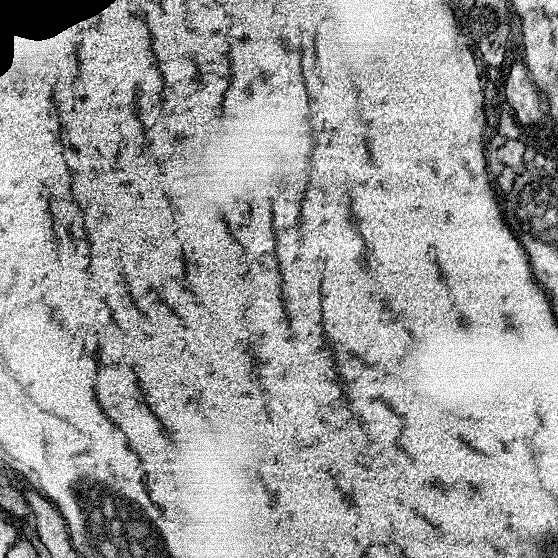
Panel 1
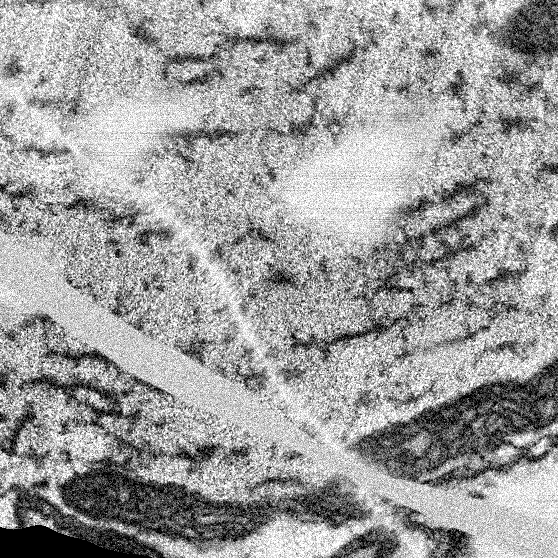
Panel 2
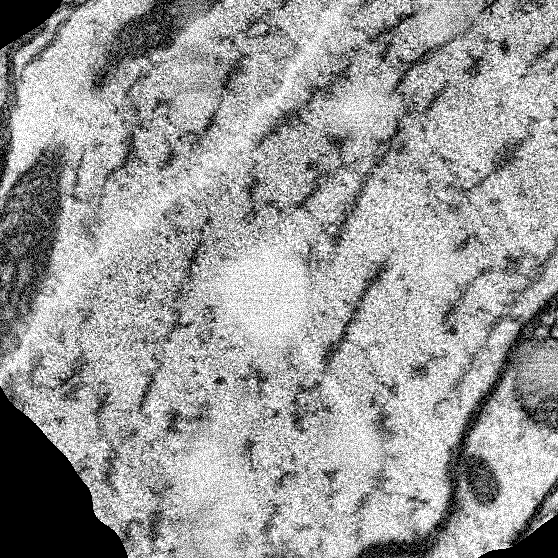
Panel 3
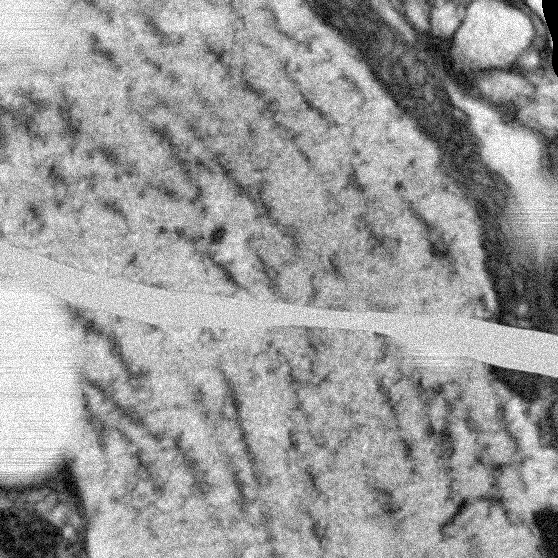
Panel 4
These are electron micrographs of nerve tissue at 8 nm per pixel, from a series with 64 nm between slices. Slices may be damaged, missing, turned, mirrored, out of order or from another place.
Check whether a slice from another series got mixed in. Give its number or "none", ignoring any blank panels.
none

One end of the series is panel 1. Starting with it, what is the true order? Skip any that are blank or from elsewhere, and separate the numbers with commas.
1, 3, 2, 4

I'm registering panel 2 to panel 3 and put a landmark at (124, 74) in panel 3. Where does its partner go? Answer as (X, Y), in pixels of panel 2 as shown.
(224, 505)

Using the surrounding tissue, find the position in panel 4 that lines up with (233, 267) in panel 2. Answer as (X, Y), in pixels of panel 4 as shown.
(313, 299)

